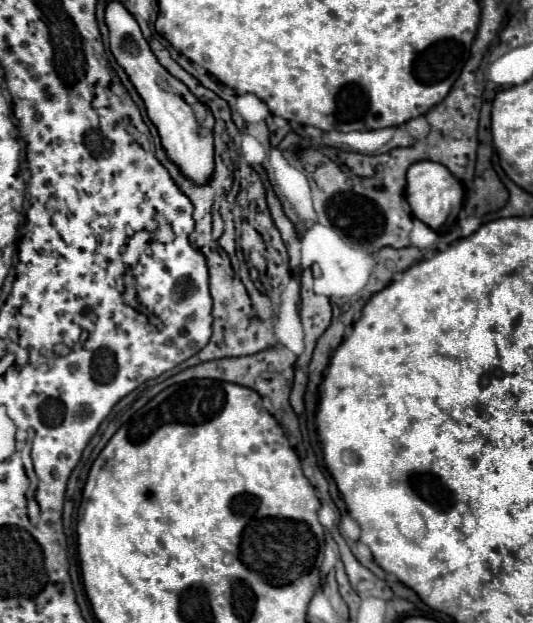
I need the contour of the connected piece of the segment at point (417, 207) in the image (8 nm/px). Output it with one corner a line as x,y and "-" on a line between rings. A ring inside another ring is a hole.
417,161
409,167
407,171
407,187
405,187
405,197
407,203
411,205
413,215
423,221
425,225
429,225
435,231
441,231
445,225
453,225
453,223
445,223
447,217
451,221
455,221
457,213
461,211
461,203
463,203
463,185
459,183
459,179
455,179
451,175
451,171
447,167
443,167
441,163
435,161

